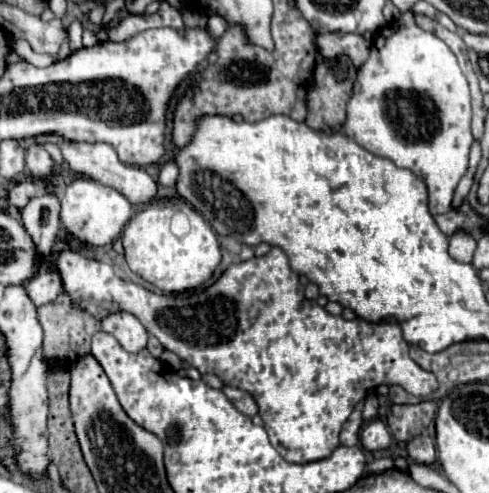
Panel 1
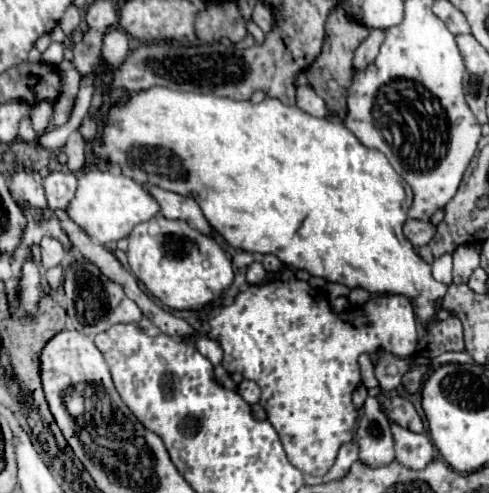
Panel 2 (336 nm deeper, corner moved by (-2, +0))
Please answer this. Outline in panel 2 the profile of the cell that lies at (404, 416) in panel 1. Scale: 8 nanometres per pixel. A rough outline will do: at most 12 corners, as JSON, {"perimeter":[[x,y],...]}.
{"perimeter":[[390,397],[384,411],[392,423],[424,433],[410,399]]}

